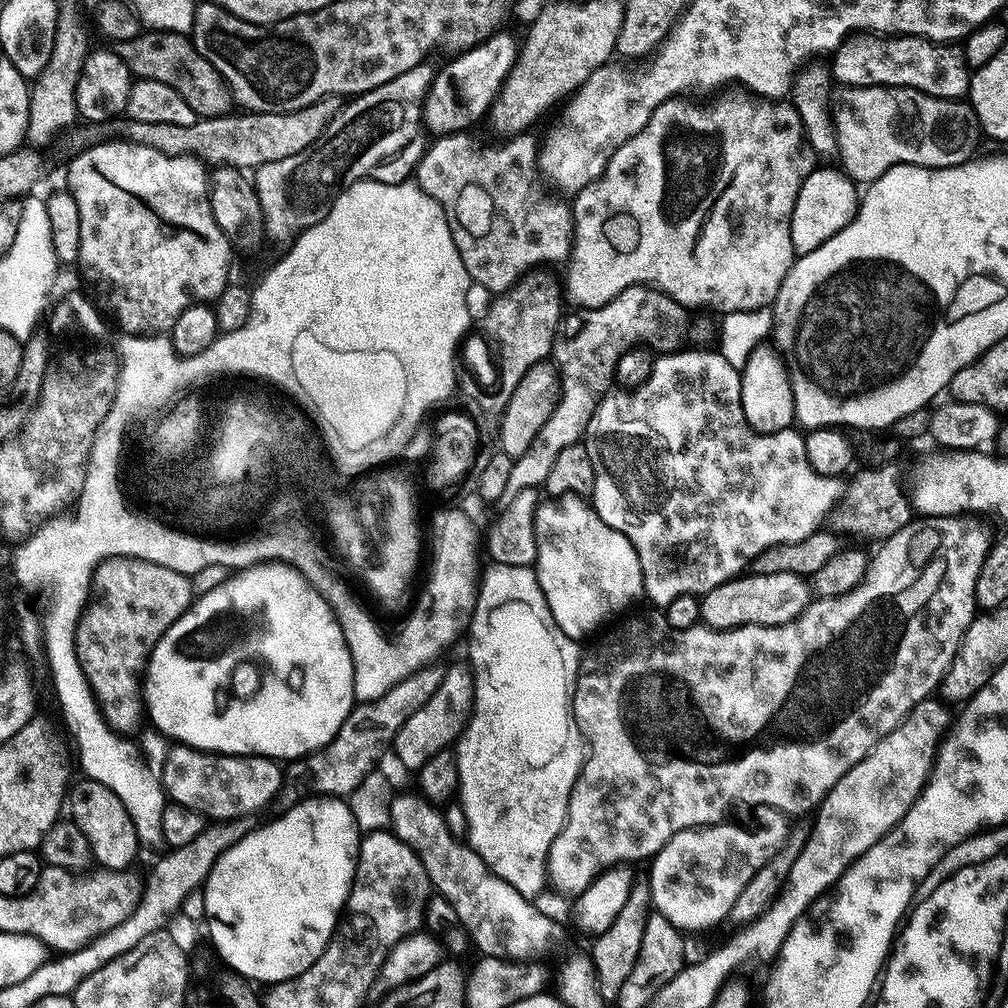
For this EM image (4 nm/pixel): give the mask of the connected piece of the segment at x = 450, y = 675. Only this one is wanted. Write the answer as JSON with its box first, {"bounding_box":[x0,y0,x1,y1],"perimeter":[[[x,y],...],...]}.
{"bounding_box":[396,664,476,770],"perimeter":[[[452,664],[448,669],[445,667],[442,673],[434,694],[421,708],[414,710],[414,714],[410,714],[408,721],[396,732],[396,756],[411,770],[419,770],[434,754],[451,749],[472,719],[472,709],[476,703],[476,682],[471,667]]]}

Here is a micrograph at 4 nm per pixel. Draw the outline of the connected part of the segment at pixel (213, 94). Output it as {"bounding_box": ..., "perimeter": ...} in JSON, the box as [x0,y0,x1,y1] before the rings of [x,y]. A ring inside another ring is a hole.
{"bounding_box":[118,30,234,118],"perimeter":[[[144,30],[132,40],[121,40],[118,44],[120,57],[128,63],[128,70],[133,77],[142,80],[153,80],[170,86],[170,90],[178,90],[180,97],[196,112],[197,117],[211,118],[227,116],[233,111],[234,101],[228,84],[198,54],[191,39],[183,32],[162,32],[159,30]]]}

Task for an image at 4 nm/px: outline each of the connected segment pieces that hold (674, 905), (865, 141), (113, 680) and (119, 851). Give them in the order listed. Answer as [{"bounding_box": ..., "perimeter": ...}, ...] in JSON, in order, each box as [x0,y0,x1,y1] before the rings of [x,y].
[{"bounding_box":[650,804,790,930],"perimeter":[[[765,804],[755,809],[756,825],[752,829],[739,828],[729,822],[717,822],[699,828],[688,828],[679,832],[677,836],[671,836],[662,851],[651,857],[652,876],[650,875],[650,891],[652,904],[655,911],[660,912],[671,922],[675,928],[687,930],[687,928],[708,928],[716,924],[720,919],[731,913],[738,894],[754,878],[754,874],[767,860],[776,853],[776,850],[784,843],[785,837],[790,831],[790,820],[783,812],[771,808]]]},{"bounding_box":[834,88,982,186],"perimeter":[[[848,88],[845,91],[844,101],[840,104],[840,109],[834,112],[834,135],[836,138],[836,148],[840,152],[839,163],[842,165],[843,171],[857,185],[867,186],[873,180],[877,180],[882,174],[886,174],[886,170],[890,170],[899,164],[916,164],[920,168],[952,168],[956,164],[966,164],[969,160],[977,155],[976,143],[982,140],[982,129],[976,123],[976,113],[963,99],[944,100],[940,96],[928,96],[925,92],[915,92],[912,88]]]},{"bounding_box":[76,556,194,706],"perimeter":[[[110,556],[96,565],[92,588],[97,600],[85,607],[76,625],[76,657],[97,704],[146,706],[141,676],[157,642],[194,599],[188,580],[185,573],[137,556]]]},{"bounding_box":[66,778,138,870],"perimeter":[[[80,778],[80,781],[74,784],[71,785],[66,796],[66,808],[72,811],[69,812],[70,818],[76,823],[78,830],[86,834],[93,861],[101,867],[113,870],[125,869],[136,856],[138,837],[126,806],[122,806],[122,798],[118,798],[114,790],[102,786],[97,780]]]}]

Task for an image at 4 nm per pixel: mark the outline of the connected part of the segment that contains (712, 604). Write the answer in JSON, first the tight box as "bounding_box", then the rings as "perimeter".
{"bounding_box":[700,574,810,628],"perimeter":[[[740,574],[703,593],[700,619],[709,628],[740,628],[743,624],[785,624],[799,615],[810,603],[809,587],[794,574]]]}

